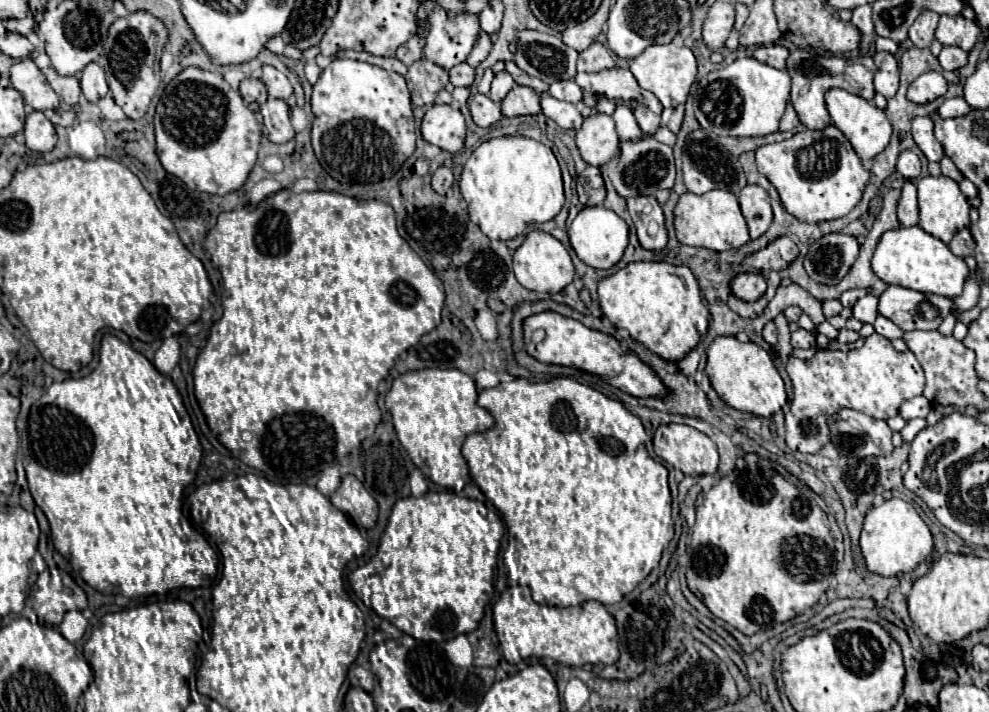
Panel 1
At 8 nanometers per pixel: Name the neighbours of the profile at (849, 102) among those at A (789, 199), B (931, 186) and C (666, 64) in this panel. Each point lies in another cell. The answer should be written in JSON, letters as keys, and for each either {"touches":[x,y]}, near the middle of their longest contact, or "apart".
{"A":{"touches":[850,143]},"B":"apart","C":"apart"}

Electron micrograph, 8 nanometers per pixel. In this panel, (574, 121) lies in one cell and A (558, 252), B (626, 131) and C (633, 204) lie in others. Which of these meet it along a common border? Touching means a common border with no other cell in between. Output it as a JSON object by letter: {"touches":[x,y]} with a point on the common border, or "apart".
{"A":"apart","B":"apart","C":"apart"}

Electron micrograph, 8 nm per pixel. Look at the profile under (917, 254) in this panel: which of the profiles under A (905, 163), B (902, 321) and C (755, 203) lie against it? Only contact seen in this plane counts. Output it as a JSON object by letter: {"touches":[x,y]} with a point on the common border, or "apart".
{"A":"apart","B":{"touches":[920,291]},"C":"apart"}

